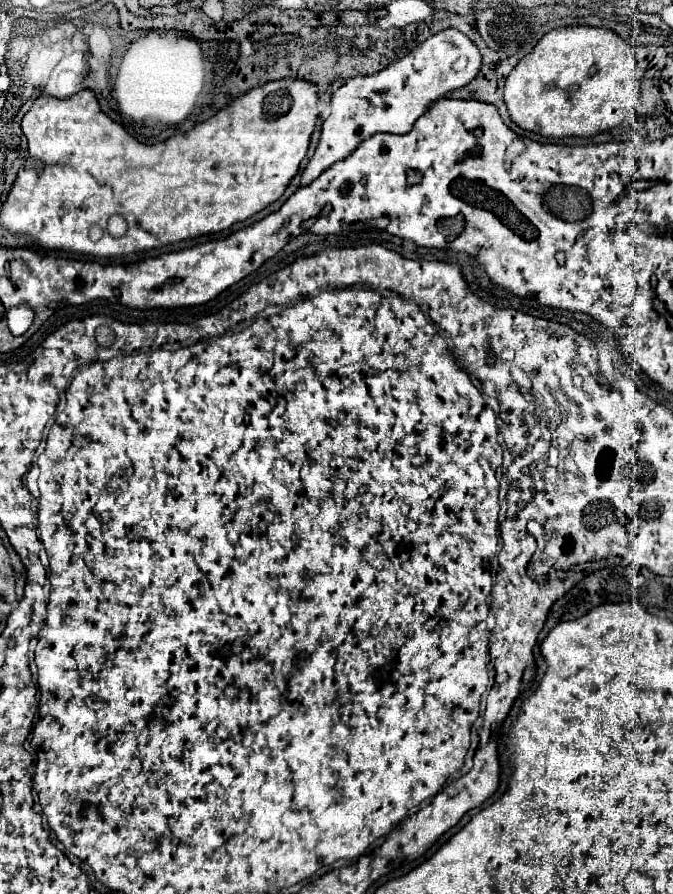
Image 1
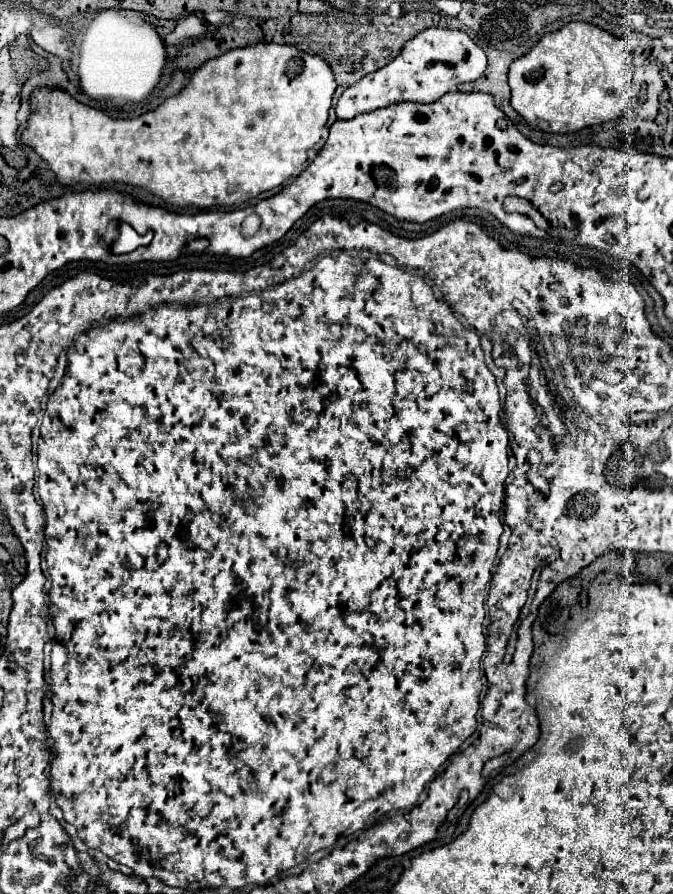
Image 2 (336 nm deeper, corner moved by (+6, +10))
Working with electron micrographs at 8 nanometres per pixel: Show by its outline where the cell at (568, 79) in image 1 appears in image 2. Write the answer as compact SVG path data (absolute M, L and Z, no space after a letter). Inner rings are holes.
M573 21L559 31L547 33L537 45L533 45L523 57L515 59L509 67L509 87L513 109L537 131L547 133L571 133L583 127L613 121L621 115L633 97L633 63L631 47L625 39L603 31L597 25Z

